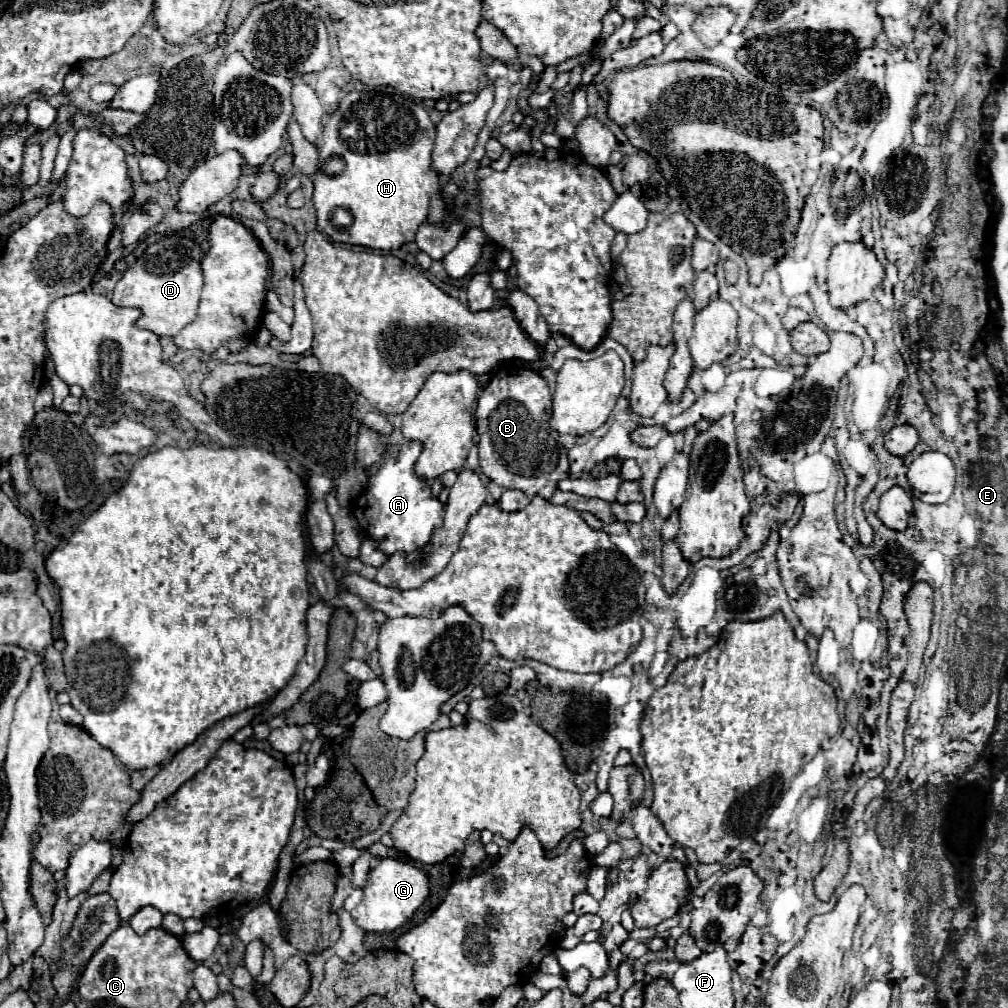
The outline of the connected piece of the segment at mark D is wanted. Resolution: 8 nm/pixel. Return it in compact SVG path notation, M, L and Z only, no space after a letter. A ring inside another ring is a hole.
M167 236L151 244L143 260L127 268L117 282L111 302L115 306L135 306L141 310L141 318L135 322L139 328L157 336L175 336L187 324L197 318L199 294L203 288L201 276L201 248L185 236Z

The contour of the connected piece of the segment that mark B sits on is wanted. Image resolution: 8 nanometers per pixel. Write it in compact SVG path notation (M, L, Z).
M513 368L507 376L499 374L491 378L489 386L479 396L475 410L475 426L479 434L479 468L491 482L503 488L517 488L529 498L553 496L553 492L557 490L557 482L567 476L569 460L567 450L559 442L559 432L549 426L547 410L551 410L551 390L539 372L533 372L529 368Z

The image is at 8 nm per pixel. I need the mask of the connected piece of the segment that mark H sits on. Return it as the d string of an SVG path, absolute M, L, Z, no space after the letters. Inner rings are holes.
M361 90L361 92L349 92L345 94L345 98L339 102L339 108L331 114L331 118L327 120L325 128L323 128L323 138L321 138L321 144L319 144L319 156L321 156L321 162L325 162L327 158L331 156L341 156L343 162L345 162L345 170L339 174L339 176L327 176L323 174L321 170L317 170L311 180L313 180L313 186L315 186L315 192L313 192L313 204L317 208L317 222L321 220L323 216L323 230L333 230L333 233L328 233L327 236L334 242L340 242L344 244L353 244L357 246L367 246L367 248L377 248L377 250L397 250L401 248L403 244L407 242L413 242L415 240L415 232L417 228L427 220L427 208L429 208L429 200L441 190L439 186L439 176L431 170L431 150L433 150L433 144L435 144L435 124L431 122L427 110L421 106L421 104L415 104L415 102L409 102L405 100L401 94L389 94L389 92L375 92L375 90ZM333 208L347 208L351 214L353 214L353 224L349 228L335 228L331 222L329 222L329 214L333 212Z

